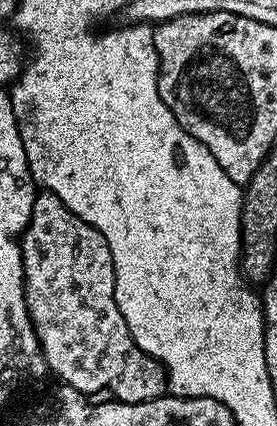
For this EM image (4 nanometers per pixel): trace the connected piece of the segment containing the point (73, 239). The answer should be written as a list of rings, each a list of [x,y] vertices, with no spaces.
[[[40,191],[36,195],[28,228],[20,238],[20,250],[24,264],[26,307],[36,337],[40,341],[40,352],[44,354],[44,362],[49,370],[53,374],[56,372],[67,388],[76,389],[85,395],[109,388],[115,400],[131,405],[165,396],[164,366],[146,355],[146,351],[142,351],[138,343],[134,343],[130,327],[126,327],[122,311],[118,311],[118,303],[114,299],[114,259],[100,232],[90,227],[90,223],[78,219],[78,215],[74,215],[74,211],[67,209],[62,199],[58,199],[58,195]]]

